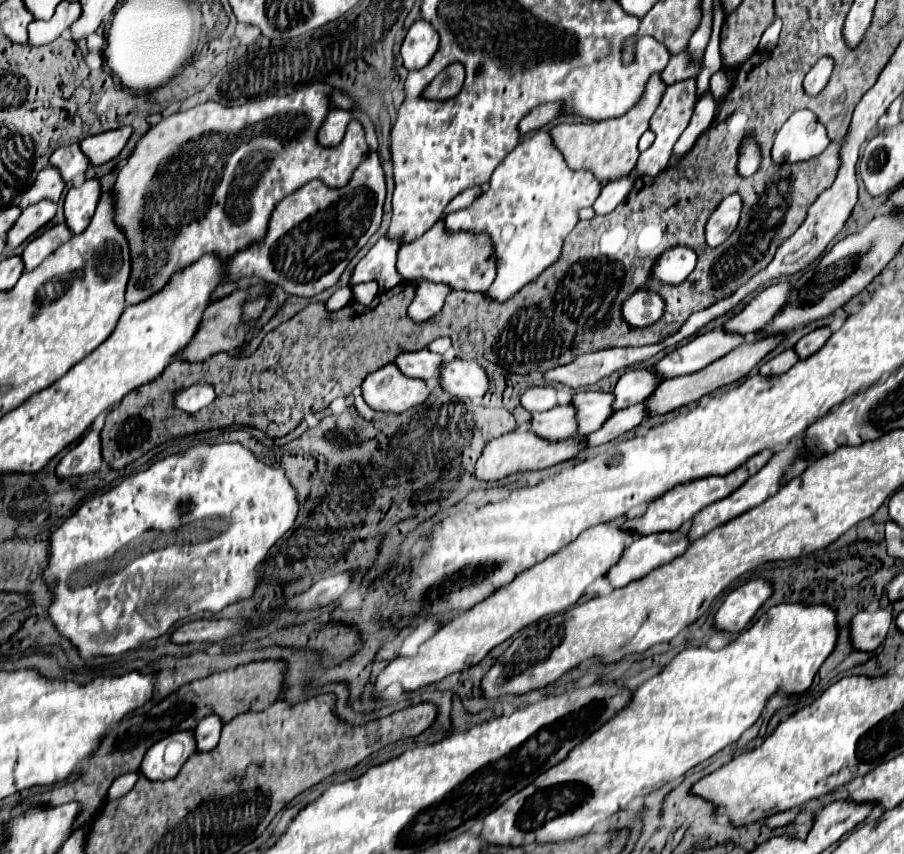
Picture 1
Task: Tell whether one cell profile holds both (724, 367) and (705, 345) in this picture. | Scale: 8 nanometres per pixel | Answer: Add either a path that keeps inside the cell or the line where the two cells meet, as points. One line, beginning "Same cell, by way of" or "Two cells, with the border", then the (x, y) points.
Two cells, with the border (666, 379), (699, 372), (700, 369), (706, 368), (709, 364), (719, 360), (719, 358), (723, 358), (723, 356), (744, 344), (748, 339)

